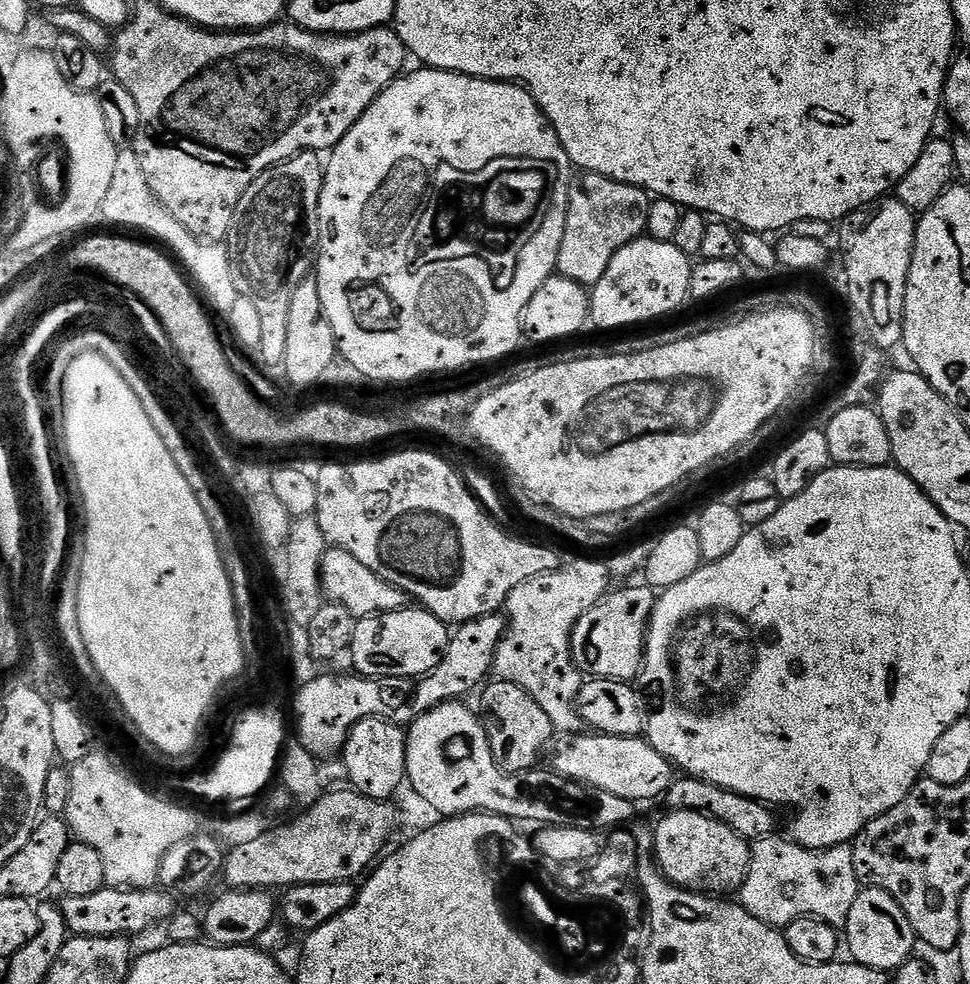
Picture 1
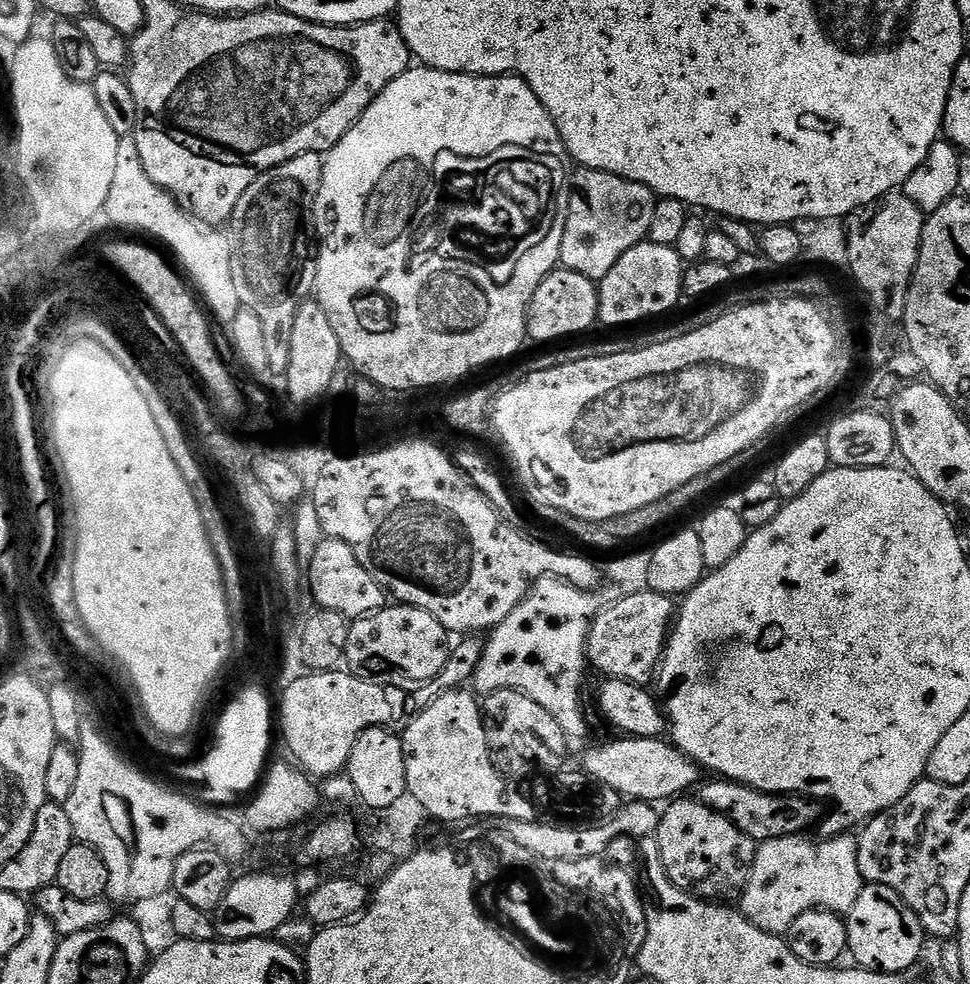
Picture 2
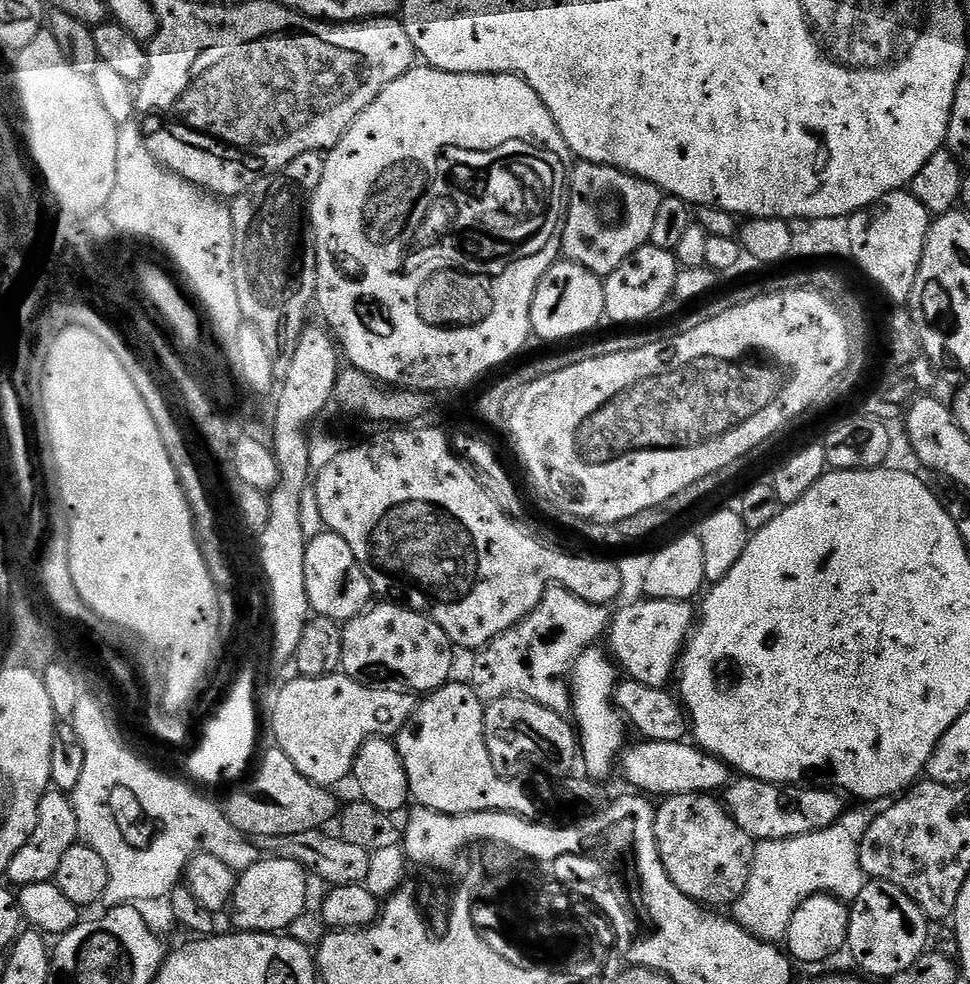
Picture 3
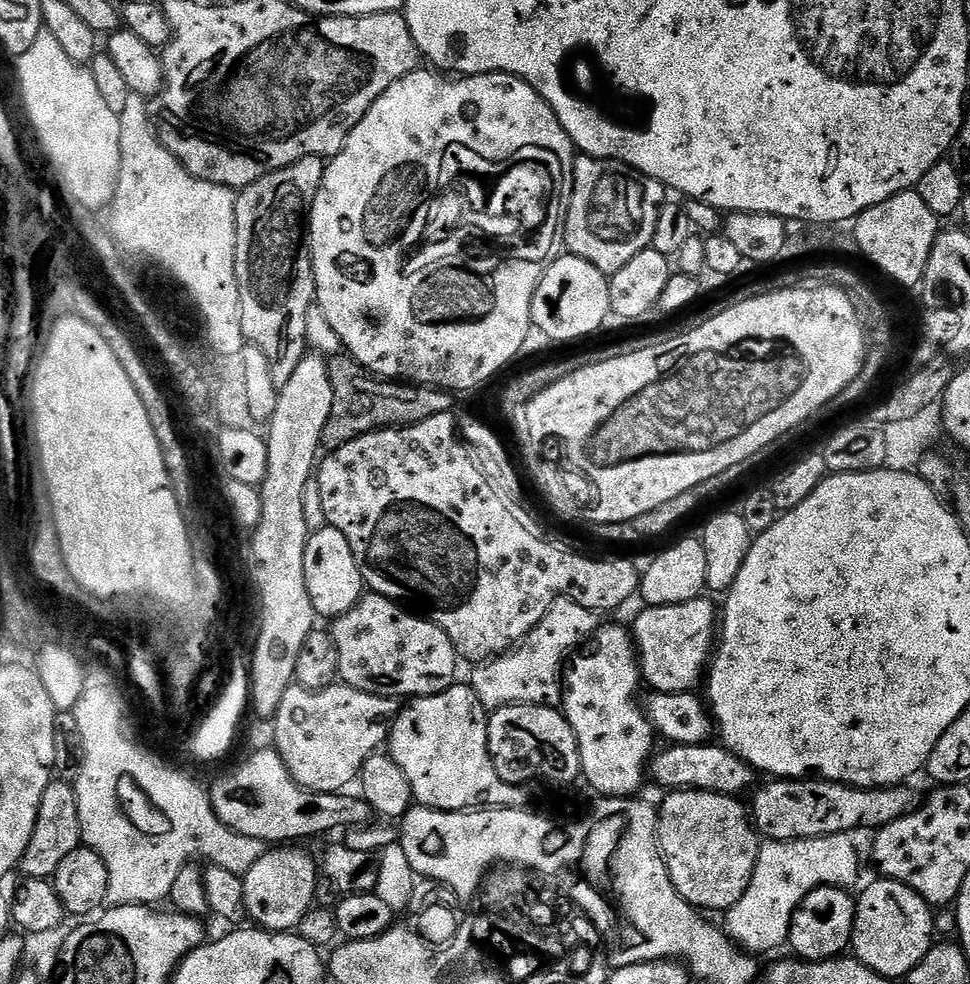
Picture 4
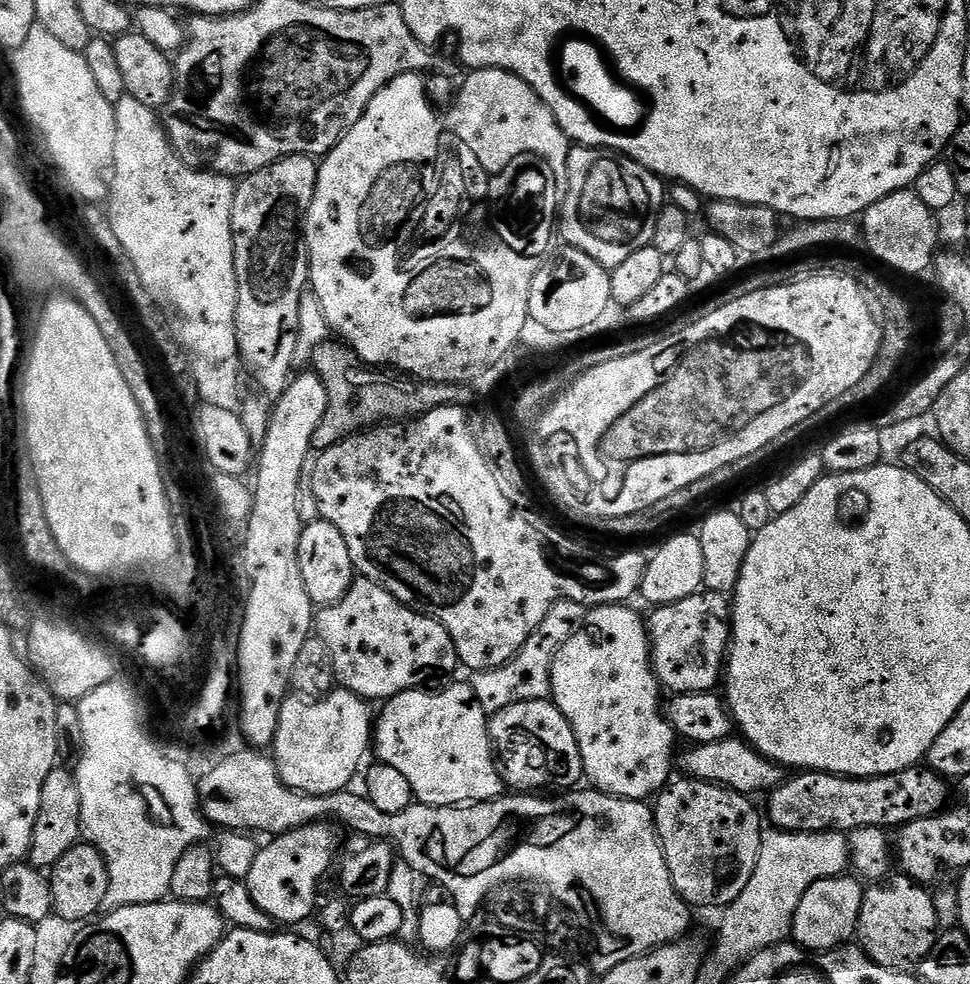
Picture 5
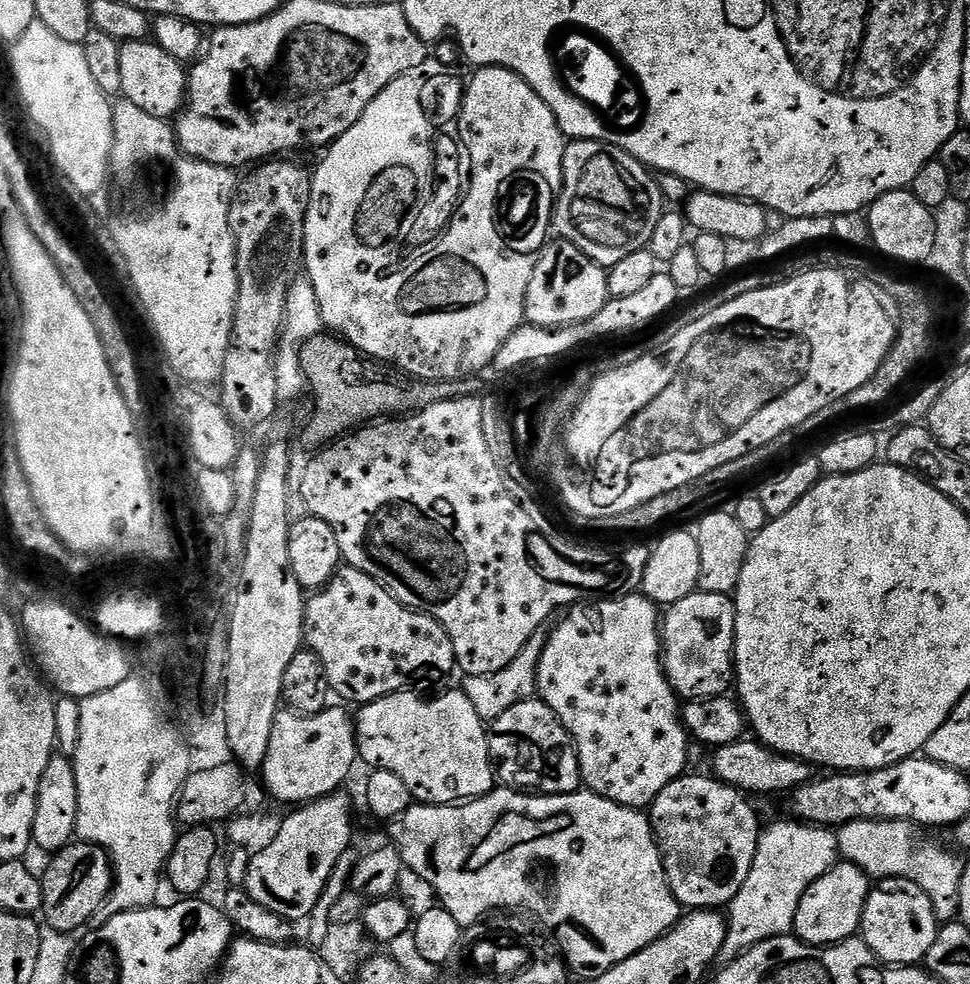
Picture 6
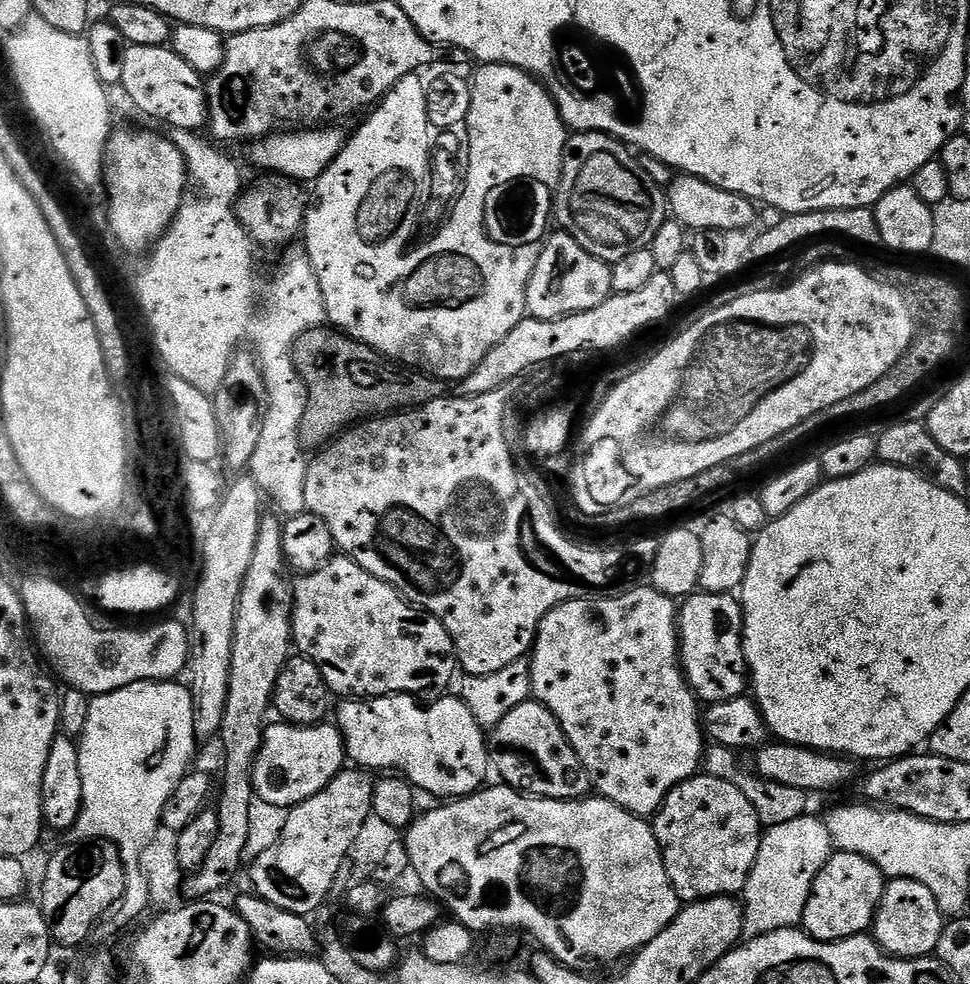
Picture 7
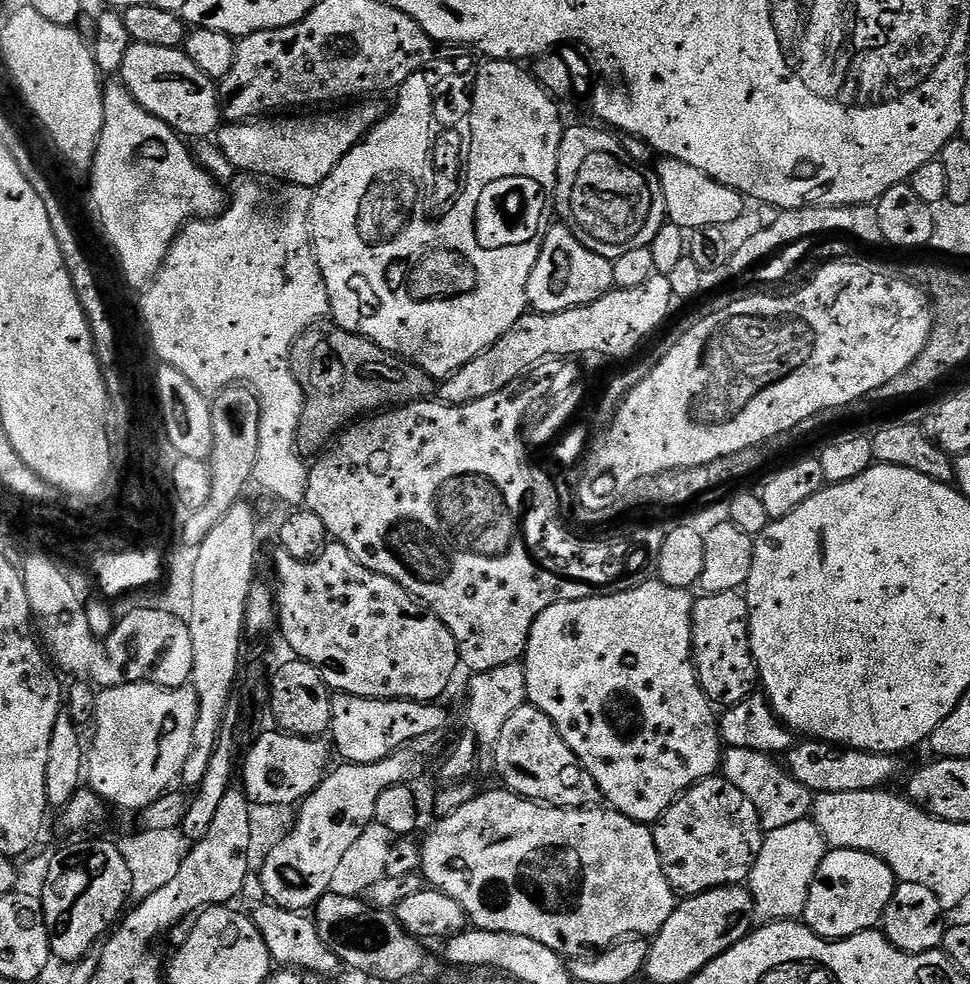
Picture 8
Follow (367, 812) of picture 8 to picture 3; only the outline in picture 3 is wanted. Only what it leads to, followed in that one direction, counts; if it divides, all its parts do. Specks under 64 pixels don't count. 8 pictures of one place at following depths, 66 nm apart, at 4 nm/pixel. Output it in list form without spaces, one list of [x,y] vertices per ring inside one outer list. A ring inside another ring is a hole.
[[[261,858],[250,870],[239,873],[230,903],[233,929],[242,932],[283,933],[309,907],[309,873],[298,862]]]

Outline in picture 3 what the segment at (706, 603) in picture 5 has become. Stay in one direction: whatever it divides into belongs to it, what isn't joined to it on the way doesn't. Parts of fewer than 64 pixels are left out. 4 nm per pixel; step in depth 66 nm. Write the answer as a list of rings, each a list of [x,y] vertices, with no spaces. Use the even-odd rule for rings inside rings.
[[[636,599],[640,600],[611,617],[606,629],[607,651],[623,671],[628,671],[627,679],[642,682],[642,686],[668,688],[694,627],[693,605],[687,600]]]

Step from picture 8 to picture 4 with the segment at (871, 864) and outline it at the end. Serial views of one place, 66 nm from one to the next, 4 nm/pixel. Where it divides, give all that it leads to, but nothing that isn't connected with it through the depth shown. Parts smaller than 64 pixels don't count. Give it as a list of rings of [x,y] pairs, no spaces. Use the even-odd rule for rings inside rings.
[[[815,888],[798,906],[788,931],[788,944],[801,960],[835,960],[849,951],[856,917],[856,900],[843,888]]]

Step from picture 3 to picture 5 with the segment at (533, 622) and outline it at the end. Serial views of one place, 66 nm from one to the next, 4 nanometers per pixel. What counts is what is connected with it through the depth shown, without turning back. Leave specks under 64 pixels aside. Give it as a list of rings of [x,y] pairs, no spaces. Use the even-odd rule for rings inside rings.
[[[559,600],[550,606],[546,618],[538,622],[538,630],[526,638],[526,646],[518,650],[518,654],[510,662],[506,662],[501,668],[495,668],[489,672],[473,672],[470,683],[476,700],[482,706],[485,714],[501,712],[506,706],[514,706],[518,702],[527,700],[547,700],[552,694],[552,663],[556,657],[556,651],[579,630],[584,623],[586,615],[585,605],[573,600]]]

